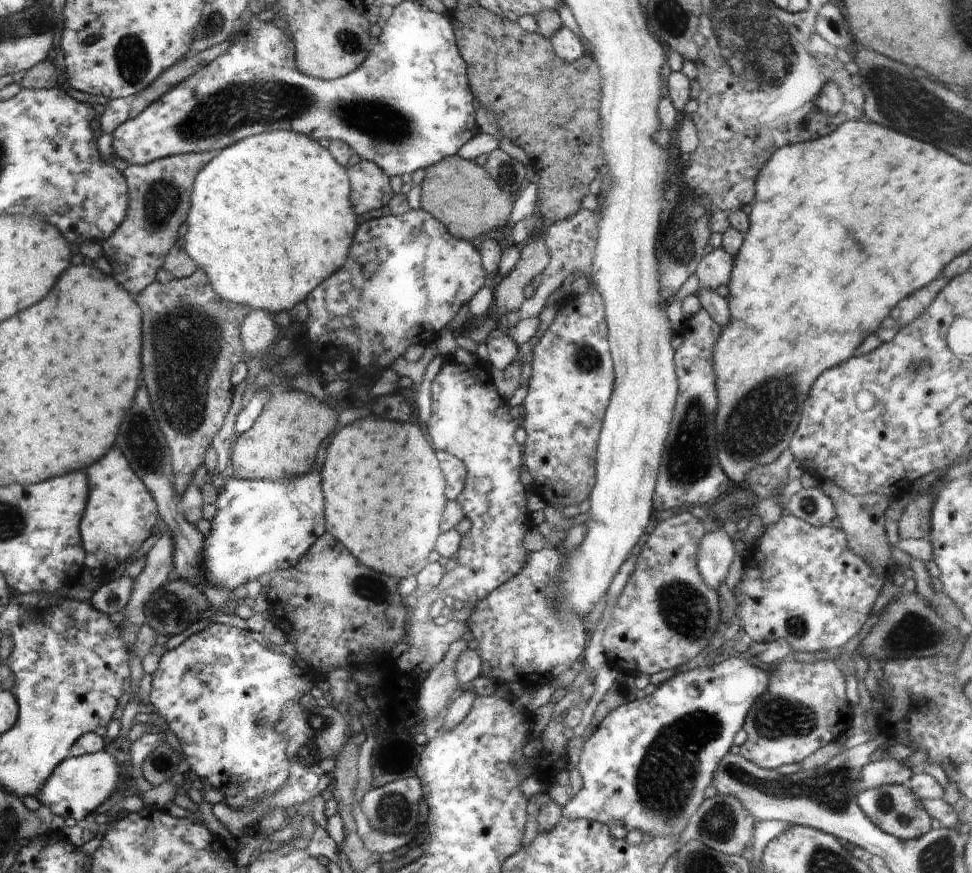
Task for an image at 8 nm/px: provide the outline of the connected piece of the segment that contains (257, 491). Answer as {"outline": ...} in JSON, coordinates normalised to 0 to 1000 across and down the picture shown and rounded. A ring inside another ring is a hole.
{"outline":[[[327,538],[317,541],[311,548],[294,554],[294,550],[253,550],[239,546],[223,566],[223,586],[216,597],[216,612],[210,614],[208,630],[208,662],[214,669],[228,670],[241,676],[247,669],[264,664],[269,658],[281,658],[285,653],[302,651],[319,627],[333,612],[333,570],[329,561]],[[296,557],[300,566],[305,561],[305,575],[296,575]]]}

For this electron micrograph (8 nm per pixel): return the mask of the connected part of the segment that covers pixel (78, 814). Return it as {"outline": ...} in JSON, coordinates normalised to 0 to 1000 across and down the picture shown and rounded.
{"outline":[[[105,858],[103,861],[73,866],[58,880],[49,896],[36,912],[46,928],[60,932],[76,943],[91,935],[99,923],[103,923],[117,907],[121,898],[121,877],[115,864]]]}

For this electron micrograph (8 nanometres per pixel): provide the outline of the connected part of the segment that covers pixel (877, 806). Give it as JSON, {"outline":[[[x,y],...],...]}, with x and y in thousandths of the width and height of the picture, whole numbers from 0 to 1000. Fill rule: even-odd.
{"outline":[[[910,898],[905,903],[884,905],[882,919],[897,944],[923,961],[943,961],[958,952],[959,938],[957,934],[951,928],[951,923],[947,923],[947,915],[933,899]]]}

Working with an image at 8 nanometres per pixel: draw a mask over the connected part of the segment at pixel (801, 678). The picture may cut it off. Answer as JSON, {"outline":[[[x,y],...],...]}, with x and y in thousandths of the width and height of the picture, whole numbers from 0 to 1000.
{"outline":[[[813,753],[792,765],[791,771],[788,793],[776,802],[766,822],[764,835],[769,844],[767,850],[761,855],[760,864],[767,871],[788,881],[797,881],[815,873],[824,874],[843,857],[877,837],[878,813],[871,804],[869,772],[864,770],[858,756],[827,759]]]}

